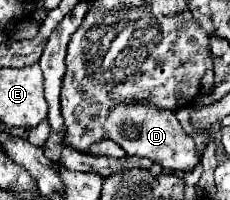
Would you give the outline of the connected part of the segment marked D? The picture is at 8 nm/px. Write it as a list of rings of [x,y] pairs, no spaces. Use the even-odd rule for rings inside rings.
[[[118,103],[110,109],[104,123],[104,135],[116,141],[126,155],[148,157],[154,163],[160,163],[166,171],[190,171],[200,159],[196,155],[196,145],[190,135],[180,127],[174,111],[162,111],[150,103]]]

